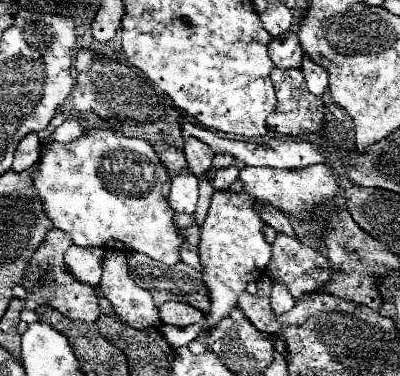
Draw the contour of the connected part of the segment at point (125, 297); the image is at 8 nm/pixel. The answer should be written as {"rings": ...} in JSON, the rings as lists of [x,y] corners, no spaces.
{"rings":[[[116,250],[106,252],[100,288],[112,302],[120,320],[126,322],[128,326],[136,330],[144,330],[148,326],[160,326],[156,318],[158,310],[152,302],[150,292],[138,288],[128,274],[124,252],[120,254]]]}

